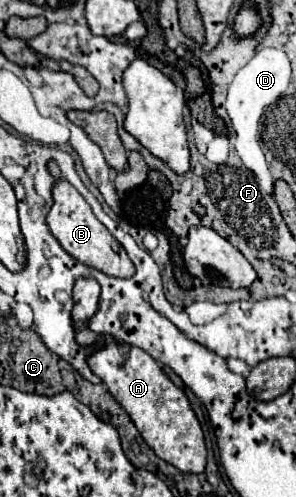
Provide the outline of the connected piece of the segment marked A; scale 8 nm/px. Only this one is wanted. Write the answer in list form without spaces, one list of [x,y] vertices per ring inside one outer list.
[[[105,336],[105,348],[89,356],[89,368],[107,384],[111,396],[127,410],[143,440],[161,460],[189,474],[199,474],[205,470],[207,448],[195,412],[191,410],[183,390],[179,390],[163,374],[163,370],[145,350],[123,346],[121,342]]]

